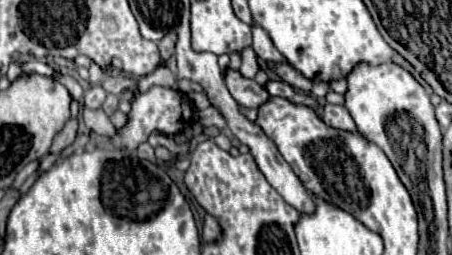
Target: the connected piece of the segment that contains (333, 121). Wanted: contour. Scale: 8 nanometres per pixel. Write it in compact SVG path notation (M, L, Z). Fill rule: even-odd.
M325 104L323 110L321 110L321 116L323 116L323 122L331 128L337 128L337 130L347 130L347 132L357 132L357 126L351 118L351 114L347 112L345 106L333 106L333 104Z

